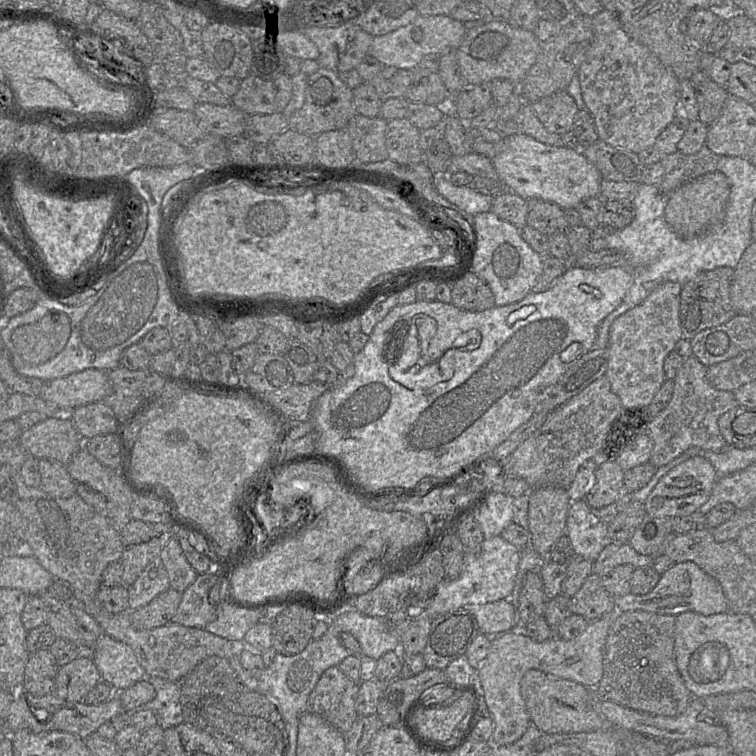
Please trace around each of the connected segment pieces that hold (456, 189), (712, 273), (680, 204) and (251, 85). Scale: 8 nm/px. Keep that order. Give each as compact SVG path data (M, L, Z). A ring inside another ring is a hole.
M434 175L436 190L449 202L468 214L475 215L480 212L491 210L492 195L477 192L468 185L455 186L448 175Z
M717 267L699 273L682 287L680 294L680 327L682 339L691 340L699 332L722 325L737 315L730 299L734 269Z
M718 170L706 173L687 181L669 195L665 220L683 239L703 236L724 221L730 193L730 182L725 174Z
M250 74L241 79L231 104L247 115L273 114L276 112L276 89L273 80Z

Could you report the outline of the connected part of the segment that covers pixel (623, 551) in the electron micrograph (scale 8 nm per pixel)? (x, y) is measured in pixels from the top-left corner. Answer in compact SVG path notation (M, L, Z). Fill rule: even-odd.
M608 542L596 560L594 560L592 573L602 576L613 567L628 564L634 568L651 565L654 557L642 555L635 551L629 543Z

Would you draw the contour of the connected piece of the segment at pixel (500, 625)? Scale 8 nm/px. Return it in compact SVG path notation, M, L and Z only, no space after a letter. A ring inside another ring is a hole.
M500 599L485 604L469 604L462 608L475 615L480 632L490 637L519 629L517 608L510 599Z

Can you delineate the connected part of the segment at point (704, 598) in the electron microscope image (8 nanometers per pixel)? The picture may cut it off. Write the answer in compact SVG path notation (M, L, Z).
M691 561L674 563L661 575L657 586L651 592L644 595L628 593L615 598L615 603L617 611L642 610L674 616L687 611L705 616L728 611L727 600L720 583Z

